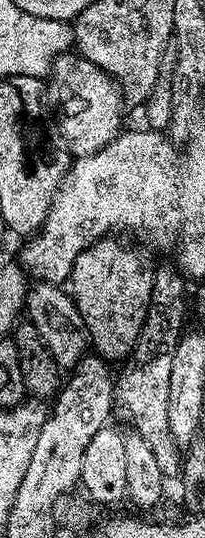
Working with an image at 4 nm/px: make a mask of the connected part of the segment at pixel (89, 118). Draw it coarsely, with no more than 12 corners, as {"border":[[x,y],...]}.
{"border":[[66,53],[47,76],[70,156],[123,130],[117,80]]}

